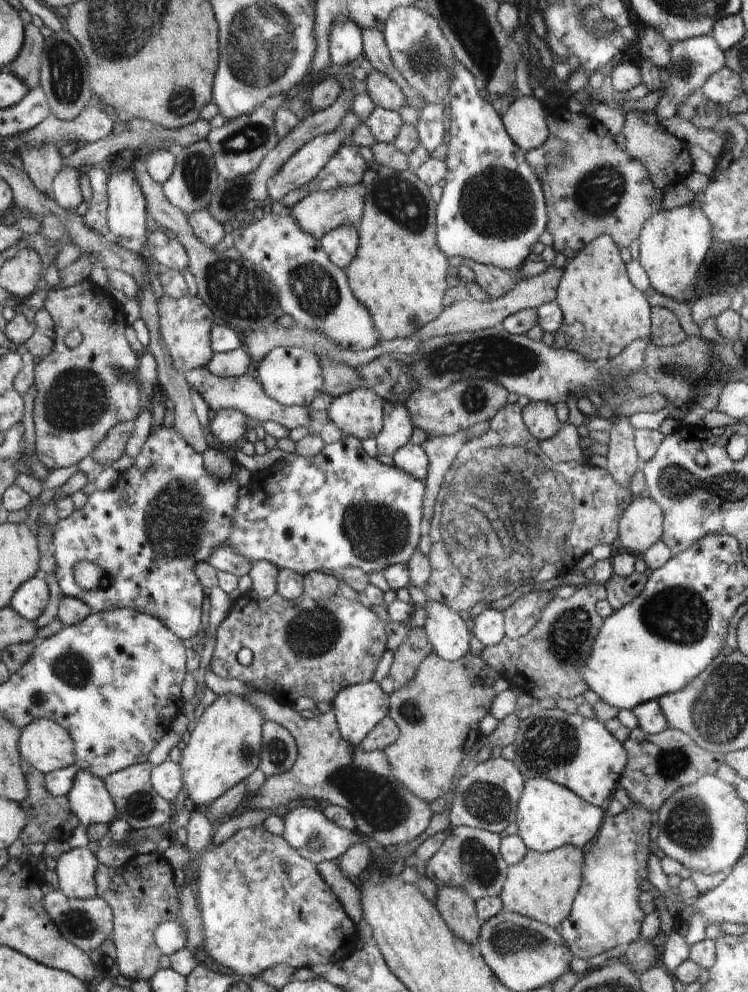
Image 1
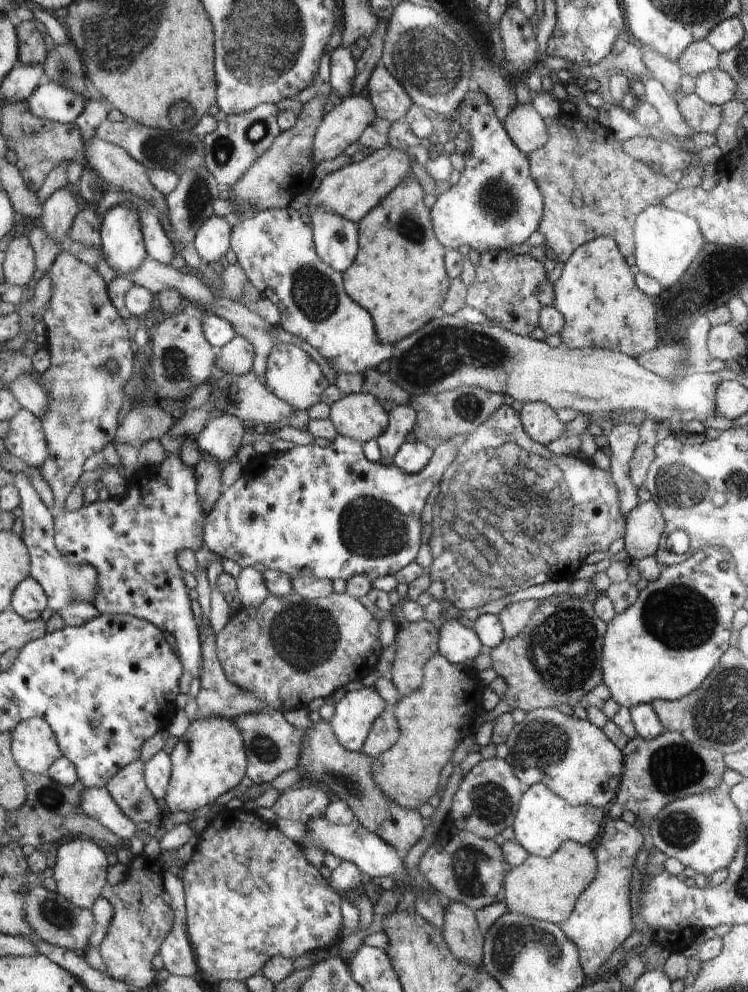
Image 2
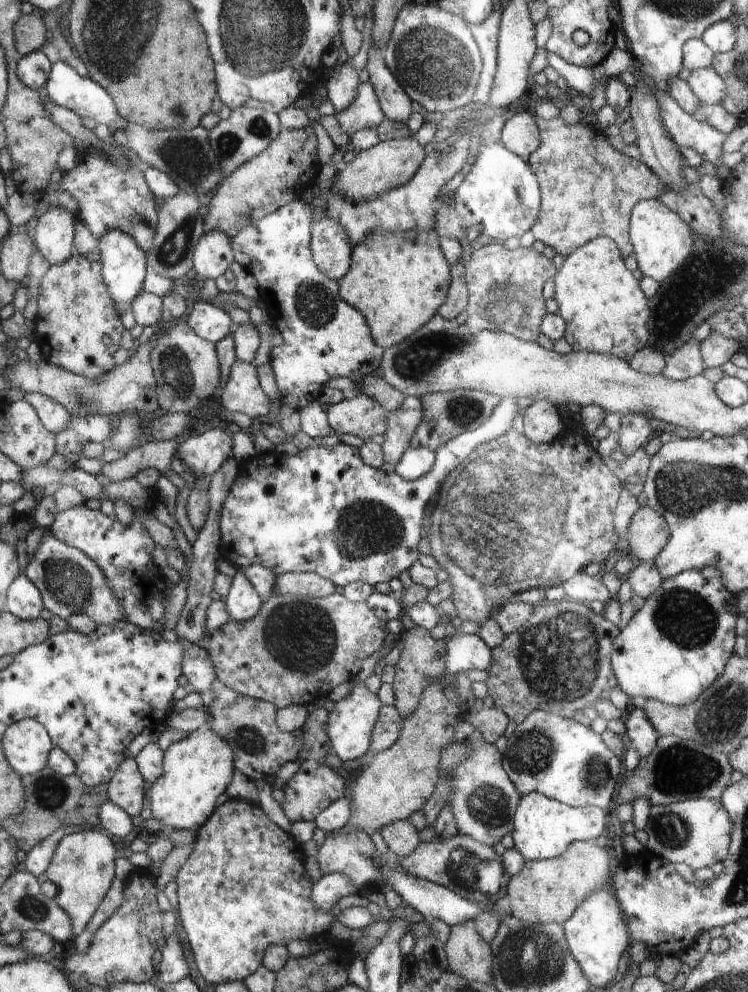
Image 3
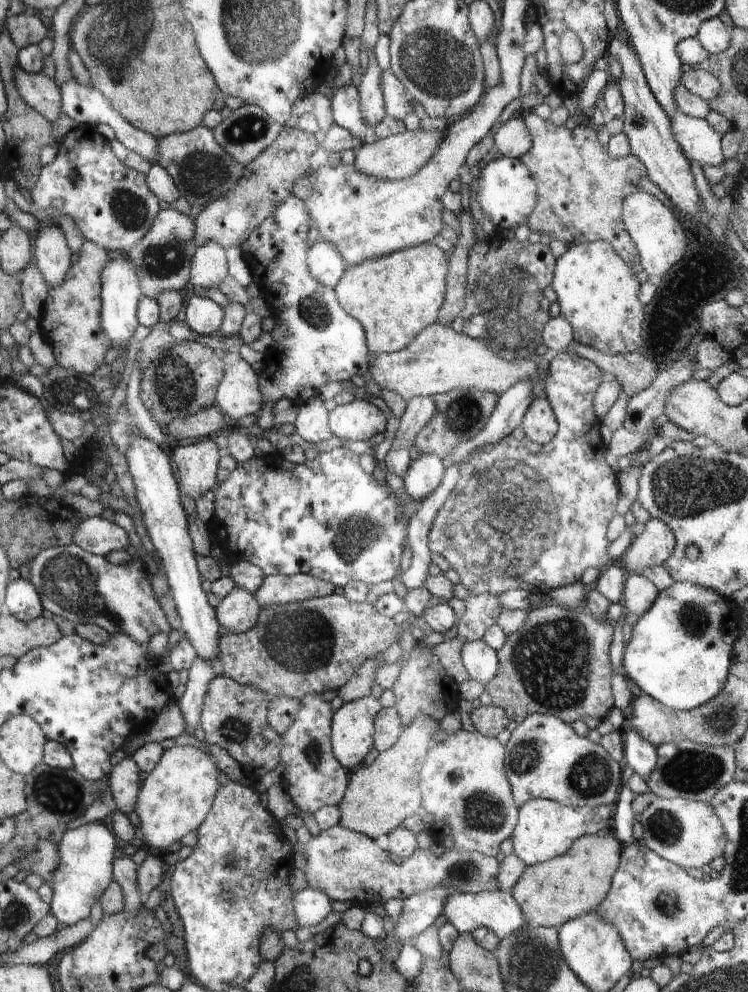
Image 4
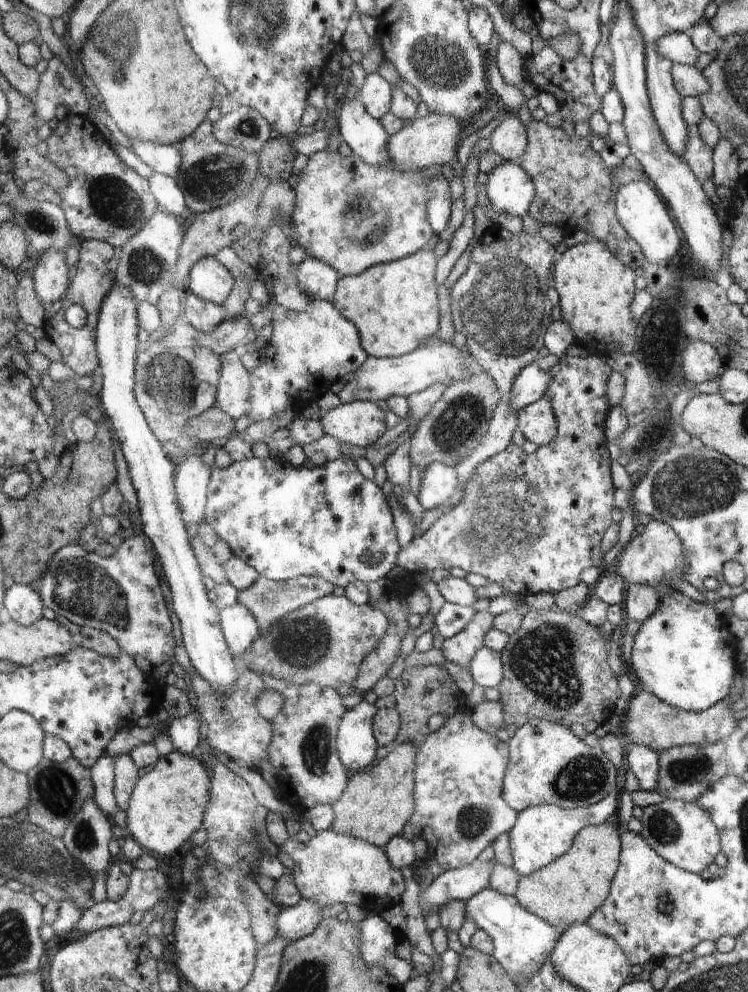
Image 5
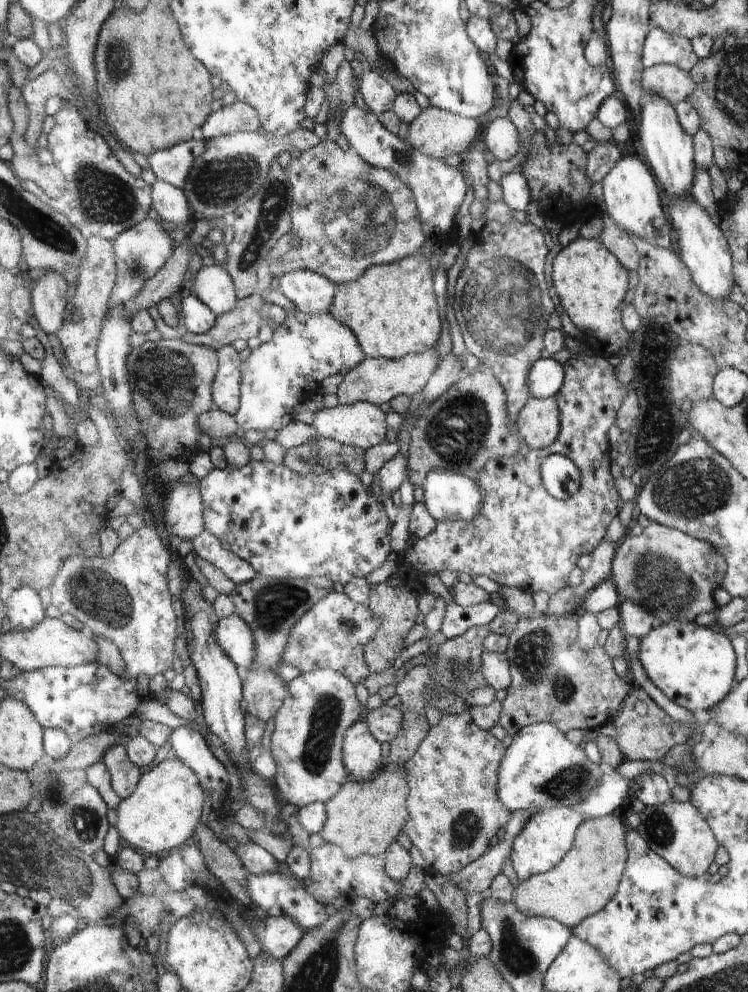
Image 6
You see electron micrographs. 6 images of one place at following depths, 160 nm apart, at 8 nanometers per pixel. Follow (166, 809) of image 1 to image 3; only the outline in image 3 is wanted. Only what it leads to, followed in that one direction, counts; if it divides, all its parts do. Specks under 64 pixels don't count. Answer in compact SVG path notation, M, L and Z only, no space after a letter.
M126 759L121 767L117 769L116 775L107 785L108 798L117 806L120 806L130 817L139 816L144 808L144 791L147 789L145 781L142 779L140 770L134 759Z

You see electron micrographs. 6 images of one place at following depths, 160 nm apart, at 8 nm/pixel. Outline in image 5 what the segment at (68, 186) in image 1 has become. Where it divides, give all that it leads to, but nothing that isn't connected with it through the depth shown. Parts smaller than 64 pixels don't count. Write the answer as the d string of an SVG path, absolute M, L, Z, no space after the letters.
M46 251L38 257L38 264L32 276L35 291L44 308L49 308L52 302L65 296L68 288L68 266L64 251Z

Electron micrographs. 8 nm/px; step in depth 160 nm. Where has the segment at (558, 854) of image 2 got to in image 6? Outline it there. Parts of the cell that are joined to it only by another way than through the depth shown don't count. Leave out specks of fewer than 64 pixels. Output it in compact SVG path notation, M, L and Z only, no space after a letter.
M612 815L590 818L577 829L573 849L552 870L519 882L513 902L526 916L560 920L573 930L614 898L626 864L624 824Z

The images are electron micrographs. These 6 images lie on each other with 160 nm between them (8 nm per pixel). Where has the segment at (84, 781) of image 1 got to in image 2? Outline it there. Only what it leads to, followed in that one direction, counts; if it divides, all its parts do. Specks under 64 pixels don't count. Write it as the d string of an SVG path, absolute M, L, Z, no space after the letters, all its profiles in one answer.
M86 787L81 792L81 809L105 829L124 840L135 840L135 824L120 810L106 787Z

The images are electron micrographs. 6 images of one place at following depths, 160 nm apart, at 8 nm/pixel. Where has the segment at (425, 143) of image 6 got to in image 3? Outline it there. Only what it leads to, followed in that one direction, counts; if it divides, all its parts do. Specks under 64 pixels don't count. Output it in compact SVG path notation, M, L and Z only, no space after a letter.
M414 135L381 141L370 149L358 151L350 164L342 165L331 188L334 192L346 192L352 200L370 200L409 183L427 156L427 148Z

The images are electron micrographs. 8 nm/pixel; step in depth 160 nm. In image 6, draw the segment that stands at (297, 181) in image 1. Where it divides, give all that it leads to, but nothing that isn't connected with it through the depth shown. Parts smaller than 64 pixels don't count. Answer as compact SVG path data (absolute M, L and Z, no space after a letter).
M377 70L364 71L360 78L360 94L366 106L376 116L393 110L393 103L398 92L388 83L385 74Z

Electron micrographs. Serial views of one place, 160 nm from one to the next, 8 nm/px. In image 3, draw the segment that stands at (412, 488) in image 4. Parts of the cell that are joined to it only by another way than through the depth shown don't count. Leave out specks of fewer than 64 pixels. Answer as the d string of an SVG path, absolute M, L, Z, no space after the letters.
M418 446L418 448L409 447L406 450L402 460L396 465L395 472L402 480L414 482L426 476L436 463L436 453L428 448Z

